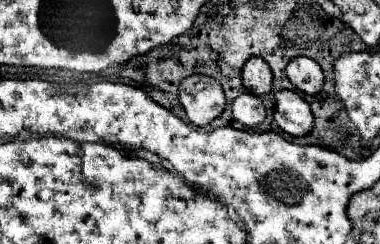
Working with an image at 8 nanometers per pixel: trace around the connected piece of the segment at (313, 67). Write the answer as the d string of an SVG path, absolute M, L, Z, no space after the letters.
M306 56L294 58L286 66L286 74L288 74L288 80L304 94L318 94L322 90L322 84L324 84L322 68Z

